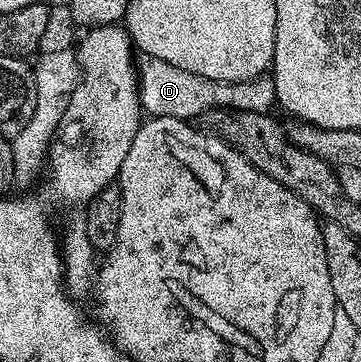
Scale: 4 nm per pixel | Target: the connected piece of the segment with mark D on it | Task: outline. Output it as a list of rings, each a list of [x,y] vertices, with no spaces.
[[[142,56],[137,70],[137,83],[143,94],[144,112],[149,117],[174,117],[192,122],[212,109],[269,113],[277,105],[273,78],[269,75],[256,77],[253,81],[216,81],[203,79],[203,75],[195,75],[183,67],[163,63],[163,59]]]

